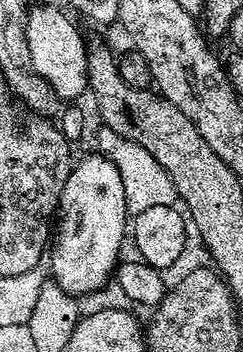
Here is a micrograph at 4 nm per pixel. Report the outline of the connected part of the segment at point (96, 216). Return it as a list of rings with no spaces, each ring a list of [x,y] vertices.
[[[96,151],[90,153],[90,157],[85,157],[82,161],[80,158],[74,164],[67,175],[67,183],[63,183],[61,201],[57,204],[59,216],[55,221],[55,240],[51,245],[51,256],[48,258],[52,280],[59,287],[63,287],[63,291],[78,299],[84,298],[84,293],[93,293],[96,289],[103,288],[108,281],[110,284],[119,264],[117,252],[120,251],[121,244],[124,241],[126,244],[127,241],[127,210],[119,167],[115,167],[115,163],[111,163]]]

